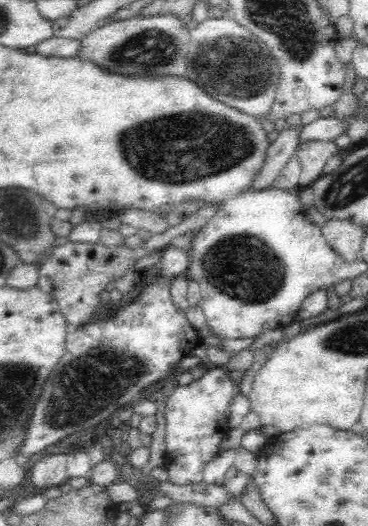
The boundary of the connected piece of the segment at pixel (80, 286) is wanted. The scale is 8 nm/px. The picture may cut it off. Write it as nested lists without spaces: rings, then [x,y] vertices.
[[[206,203],[200,206],[198,211],[189,215],[179,224],[170,226],[164,233],[153,234],[142,247],[106,247],[98,243],[67,242],[52,249],[50,257],[37,264],[38,279],[37,286],[42,292],[52,296],[58,302],[58,308],[66,320],[68,330],[81,328],[94,321],[96,310],[102,307],[101,292],[105,290],[106,284],[113,279],[122,277],[132,269],[134,261],[140,257],[148,256],[151,252],[163,251],[172,244],[172,240],[182,233],[203,230],[214,214],[219,210],[221,203]]]

